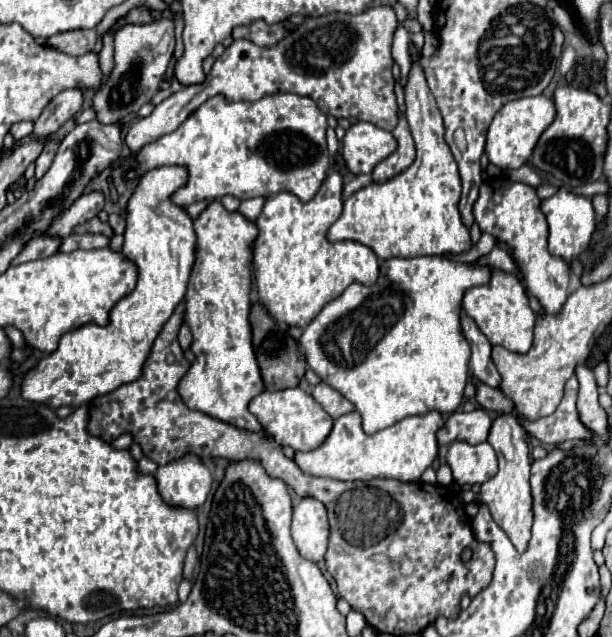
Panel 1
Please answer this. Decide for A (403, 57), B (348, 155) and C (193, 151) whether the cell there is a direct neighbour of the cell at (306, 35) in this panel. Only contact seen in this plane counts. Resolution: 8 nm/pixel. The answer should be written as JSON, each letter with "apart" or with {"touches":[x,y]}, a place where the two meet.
{"A":{"touches":[391,43]},"B":{"touches":[375,125]},"C":{"touches":[236,101]}}

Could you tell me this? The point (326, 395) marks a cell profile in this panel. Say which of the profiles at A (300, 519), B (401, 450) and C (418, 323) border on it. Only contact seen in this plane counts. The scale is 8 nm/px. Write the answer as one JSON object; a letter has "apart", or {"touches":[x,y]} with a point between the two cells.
{"A":"apart","B":{"touches":[344,414]},"C":{"touches":[340,393]}}

